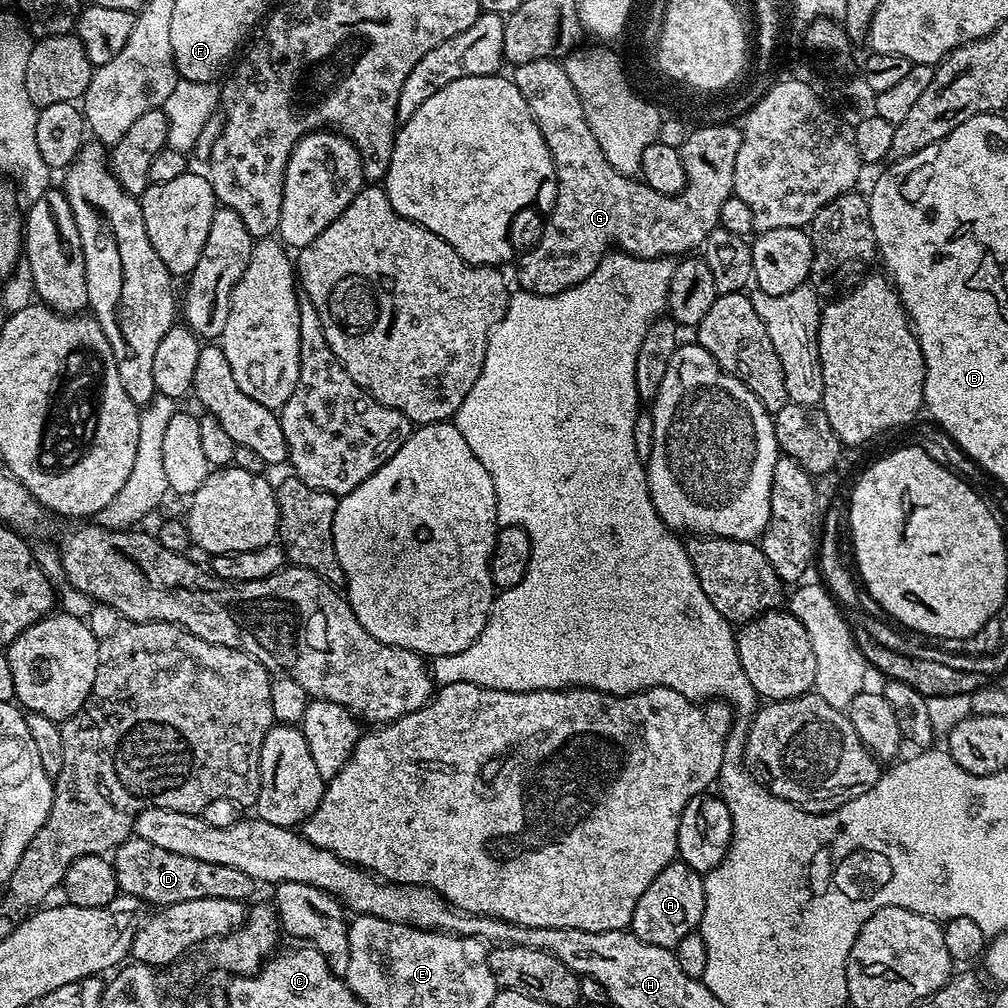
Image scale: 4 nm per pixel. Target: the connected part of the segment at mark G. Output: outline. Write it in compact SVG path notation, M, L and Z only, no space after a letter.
M538 58L534 62L515 65L511 71L510 79L518 86L522 98L526 98L526 106L530 106L530 114L550 150L556 171L556 201L547 213L548 221L540 232L540 241L521 258L516 268L519 287L523 291L553 296L578 286L594 274L596 267L608 255L610 246L649 260L659 256L676 258L703 245L705 238L719 225L722 202L734 195L734 162L738 158L741 134L735 123L705 123L704 128L693 127L679 149L682 166L686 166L686 186L676 196L658 194L658 190L643 180L624 176L606 162L606 154L602 154L602 146L598 146L588 125L578 90L574 90L574 82L570 82L570 74L566 74L559 59Z

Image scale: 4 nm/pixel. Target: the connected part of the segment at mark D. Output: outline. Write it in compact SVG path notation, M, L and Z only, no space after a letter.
M135 838L123 840L114 850L111 861L116 869L117 889L148 906L190 902L190 898L226 898L241 902L253 899L254 881L242 874L242 870L218 866L214 862L198 862L198 858L186 858L182 854L170 854L170 850L162 850L162 846L152 846L150 842Z

